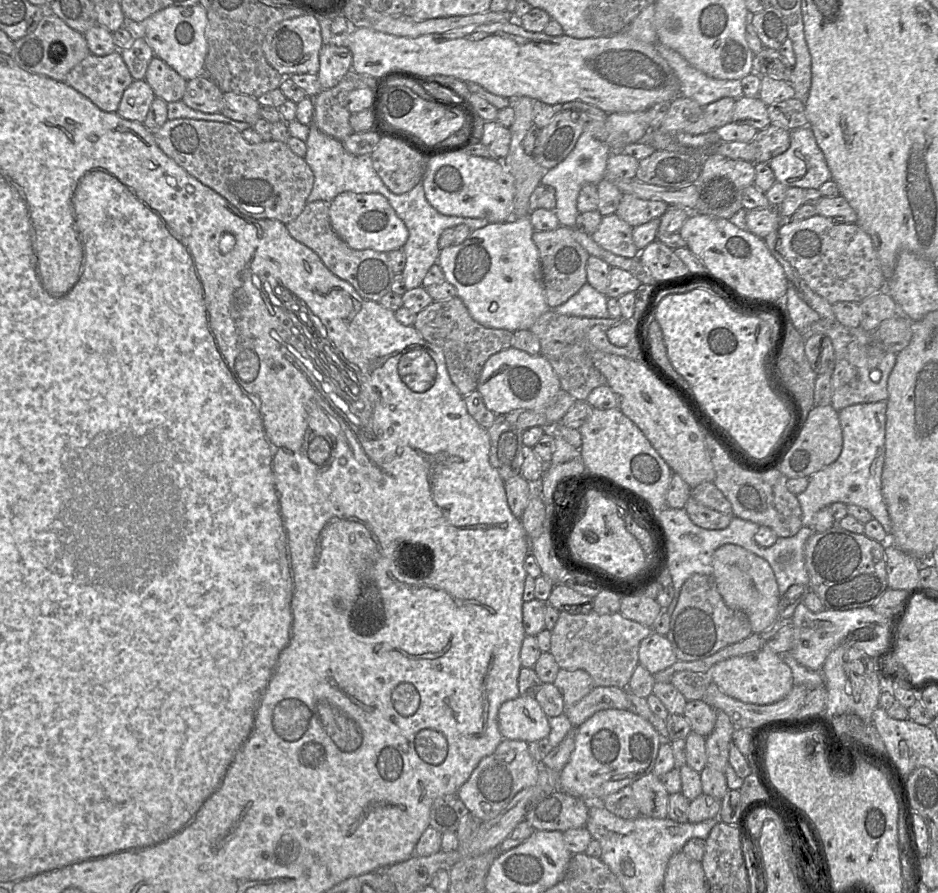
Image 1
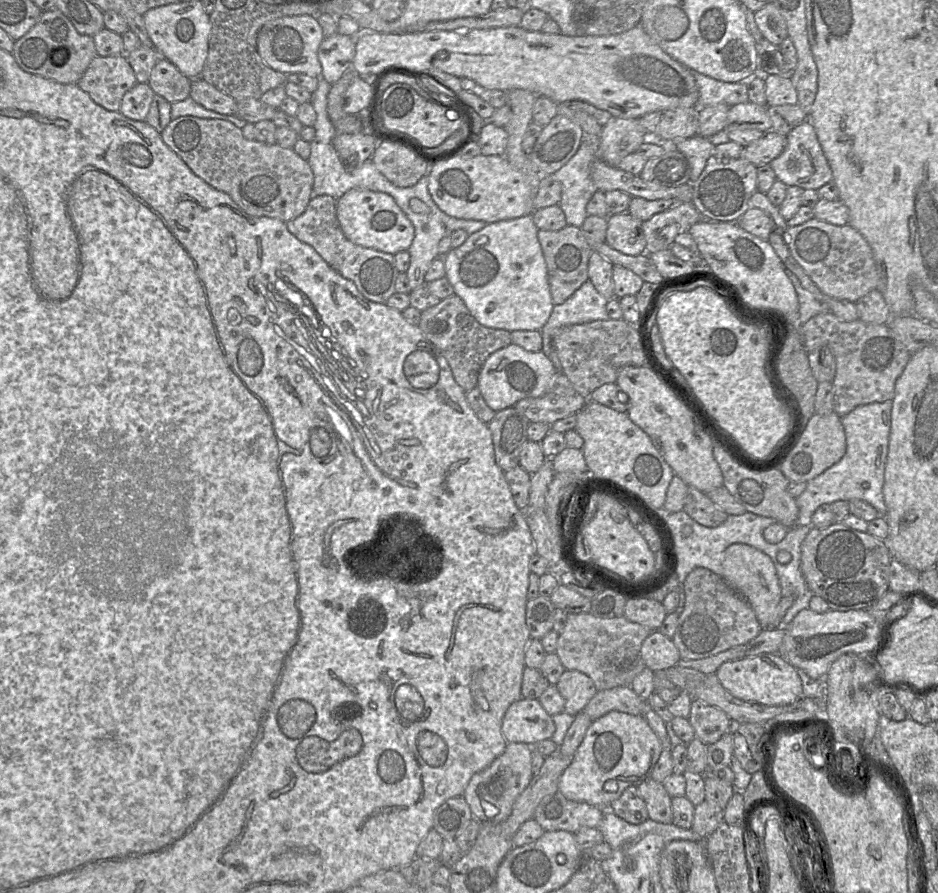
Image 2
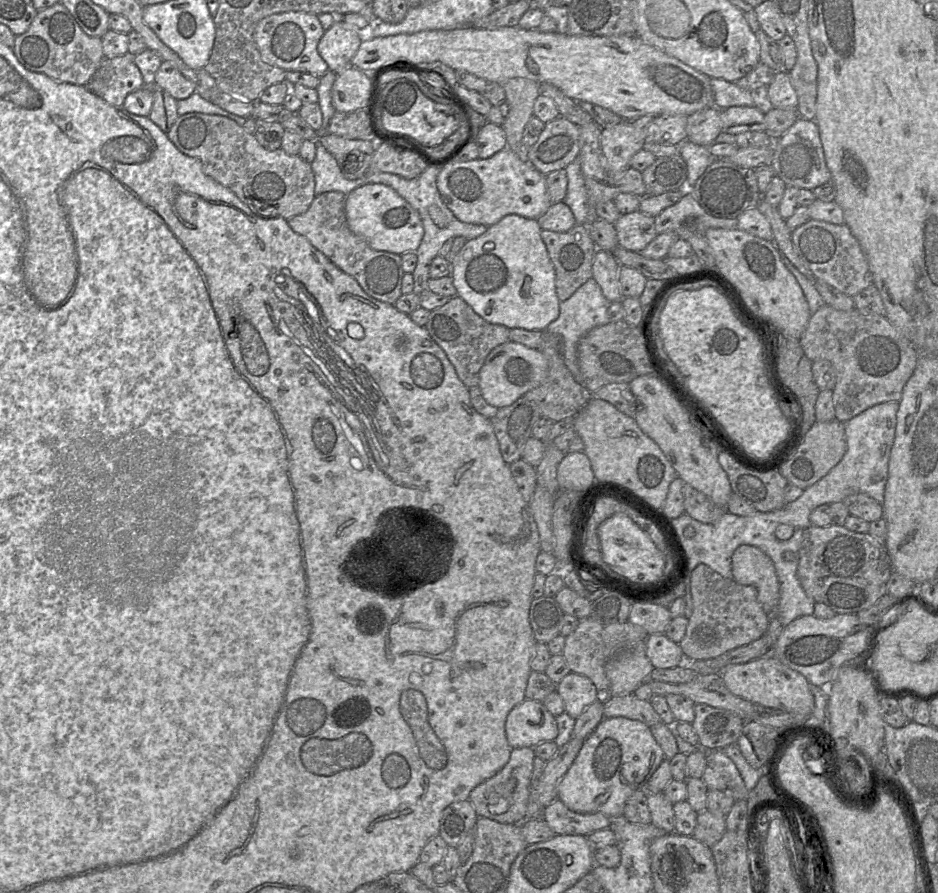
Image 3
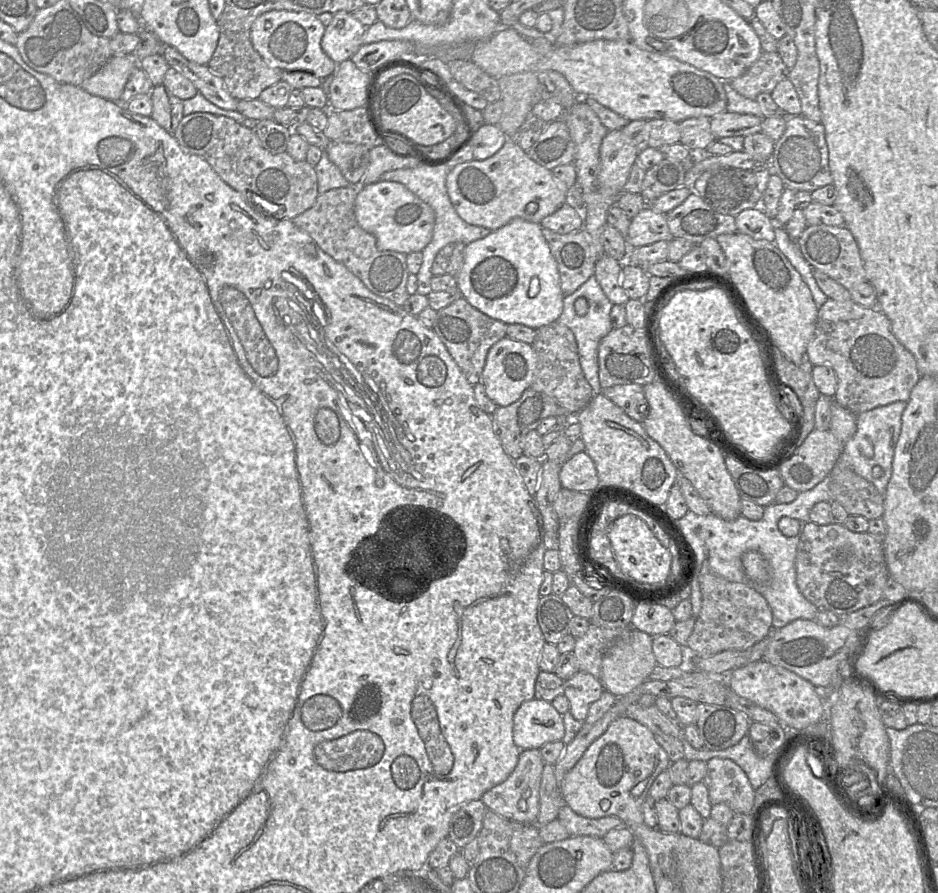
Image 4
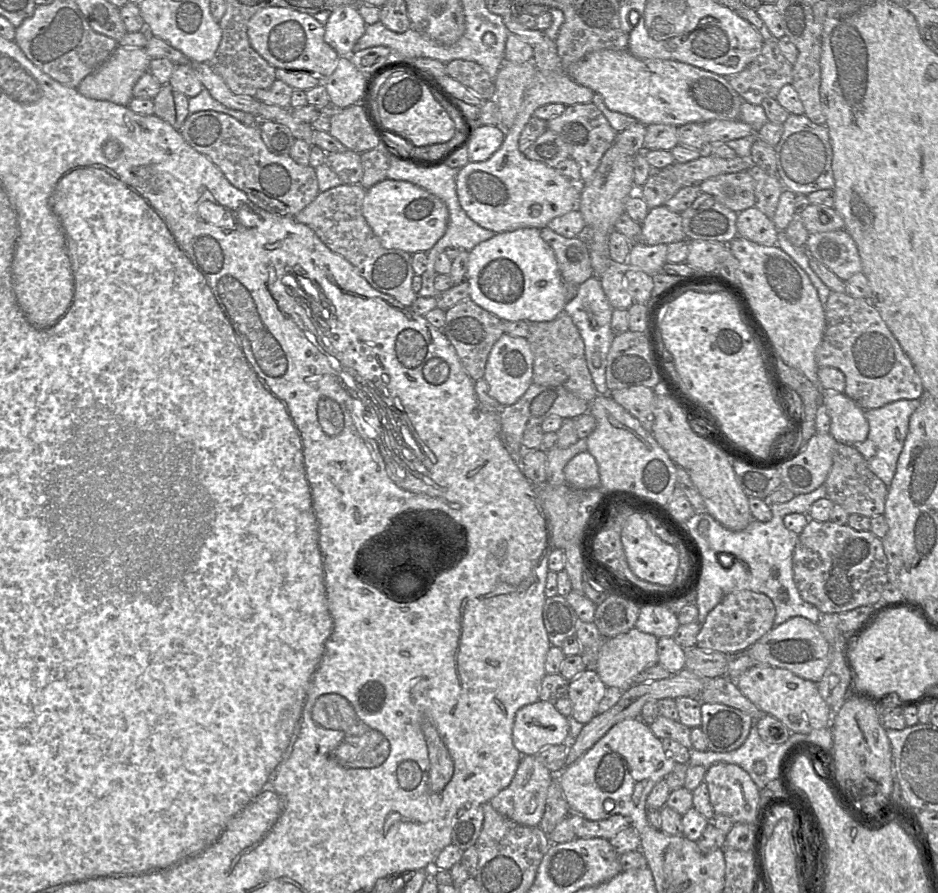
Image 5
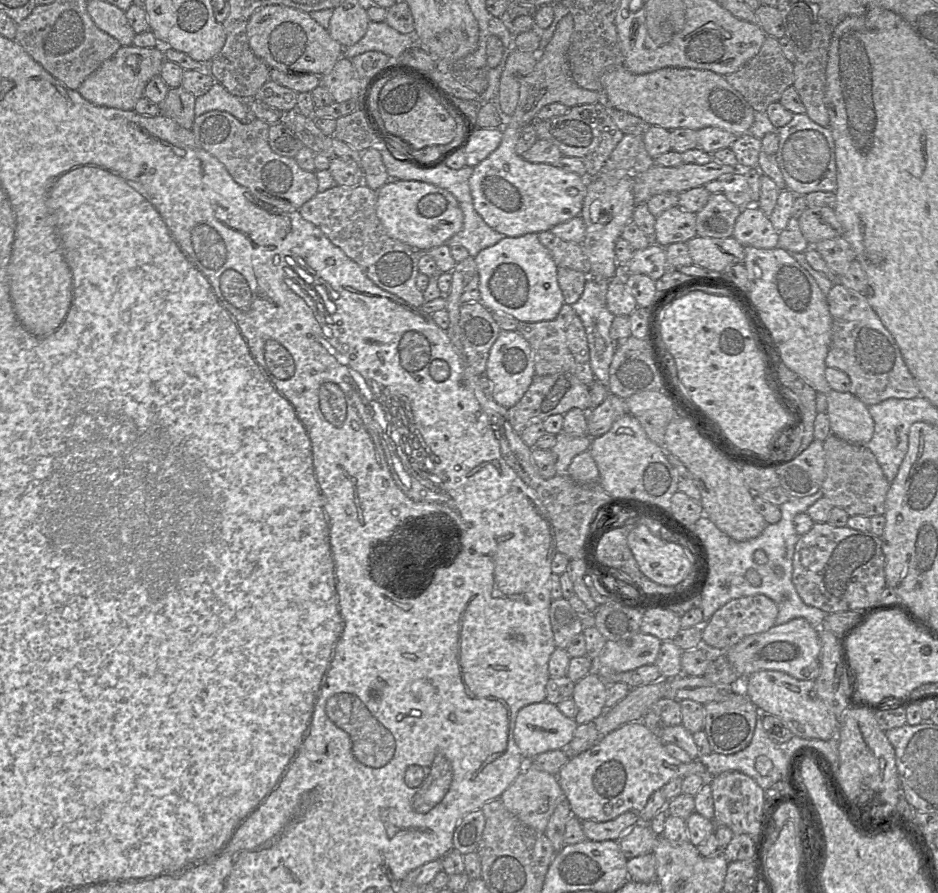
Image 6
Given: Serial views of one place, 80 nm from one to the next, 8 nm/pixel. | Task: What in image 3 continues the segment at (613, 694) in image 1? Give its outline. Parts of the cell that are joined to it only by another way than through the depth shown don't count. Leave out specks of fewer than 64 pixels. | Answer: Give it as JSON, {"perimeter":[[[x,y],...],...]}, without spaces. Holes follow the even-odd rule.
{"perimeter":[[[633,694],[627,696],[603,696],[603,715],[605,718],[621,716],[638,720],[648,727],[662,722],[649,701],[640,700]]]}

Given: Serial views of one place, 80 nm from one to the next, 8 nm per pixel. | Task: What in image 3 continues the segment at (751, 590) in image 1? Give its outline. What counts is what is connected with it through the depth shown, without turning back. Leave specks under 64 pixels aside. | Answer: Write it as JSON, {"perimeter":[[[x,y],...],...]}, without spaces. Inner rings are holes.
{"perimeter":[[[740,545],[731,558],[732,579],[753,586],[757,600],[768,615],[773,615],[780,599],[779,580],[771,558],[752,545]]]}

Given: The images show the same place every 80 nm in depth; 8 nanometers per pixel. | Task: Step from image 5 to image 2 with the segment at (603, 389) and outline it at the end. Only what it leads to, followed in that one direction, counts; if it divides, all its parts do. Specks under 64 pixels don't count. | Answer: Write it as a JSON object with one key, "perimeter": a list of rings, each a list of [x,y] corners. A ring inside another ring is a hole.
{"perimeter":[[[588,279],[562,304],[554,305],[548,321],[540,330],[541,351],[548,356],[558,372],[560,364],[553,349],[556,331],[563,326],[609,319],[606,311],[607,301]]]}

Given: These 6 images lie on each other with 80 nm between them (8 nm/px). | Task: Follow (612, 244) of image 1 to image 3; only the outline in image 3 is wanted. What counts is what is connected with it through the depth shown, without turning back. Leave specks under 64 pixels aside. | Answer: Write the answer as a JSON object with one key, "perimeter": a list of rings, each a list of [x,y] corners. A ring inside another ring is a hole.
{"perimeter":[[[640,211],[621,215],[613,225],[618,247],[632,252],[639,253],[658,235],[654,217]]]}

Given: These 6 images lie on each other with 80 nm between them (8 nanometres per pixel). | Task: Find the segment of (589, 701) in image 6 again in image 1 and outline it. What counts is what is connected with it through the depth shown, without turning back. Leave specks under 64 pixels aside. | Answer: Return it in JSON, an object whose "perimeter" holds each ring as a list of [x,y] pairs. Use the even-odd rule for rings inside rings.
{"perimeter":[[[559,669],[553,683],[563,696],[565,710],[574,706],[596,687],[592,677],[581,669]]]}

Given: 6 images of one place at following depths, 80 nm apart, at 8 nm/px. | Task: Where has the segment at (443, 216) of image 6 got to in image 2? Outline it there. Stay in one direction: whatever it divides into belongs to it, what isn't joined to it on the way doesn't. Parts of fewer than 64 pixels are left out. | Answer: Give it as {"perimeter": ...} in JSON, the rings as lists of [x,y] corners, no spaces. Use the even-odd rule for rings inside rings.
{"perimeter":[[[350,189],[337,200],[336,216],[344,235],[352,243],[392,255],[407,251],[414,238],[414,227],[395,200],[384,192]]]}

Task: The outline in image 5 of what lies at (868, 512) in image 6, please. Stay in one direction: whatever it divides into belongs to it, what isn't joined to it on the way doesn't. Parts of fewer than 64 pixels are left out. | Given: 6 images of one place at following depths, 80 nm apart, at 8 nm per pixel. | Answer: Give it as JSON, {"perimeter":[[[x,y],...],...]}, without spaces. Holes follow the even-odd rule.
{"perimeter":[[[835,443],[832,467],[824,485],[827,498],[840,505],[848,514],[859,514],[869,518],[884,515],[888,487],[870,470],[854,446]]]}

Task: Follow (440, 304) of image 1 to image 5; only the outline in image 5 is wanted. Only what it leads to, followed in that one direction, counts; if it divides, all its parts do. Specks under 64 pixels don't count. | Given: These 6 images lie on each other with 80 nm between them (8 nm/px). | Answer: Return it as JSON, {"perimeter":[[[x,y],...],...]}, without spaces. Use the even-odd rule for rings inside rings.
{"perimeter":[[[465,299],[445,311],[445,324],[441,331],[454,347],[466,373],[475,382],[483,378],[489,352],[504,333],[504,324],[471,299]]]}

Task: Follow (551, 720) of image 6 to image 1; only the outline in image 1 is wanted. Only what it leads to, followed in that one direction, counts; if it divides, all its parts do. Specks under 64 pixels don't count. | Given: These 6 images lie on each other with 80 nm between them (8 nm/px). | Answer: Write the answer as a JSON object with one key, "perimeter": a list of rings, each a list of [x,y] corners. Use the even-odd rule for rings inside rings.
{"perimeter":[[[521,695],[500,706],[498,728],[504,739],[527,743],[547,738],[551,730],[548,716],[535,698]]]}

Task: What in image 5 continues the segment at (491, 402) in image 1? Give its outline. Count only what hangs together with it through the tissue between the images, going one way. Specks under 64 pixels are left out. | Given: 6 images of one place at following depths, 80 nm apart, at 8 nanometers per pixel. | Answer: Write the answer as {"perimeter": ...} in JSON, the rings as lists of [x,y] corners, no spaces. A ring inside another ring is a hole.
{"perimeter":[[[503,333],[491,348],[483,378],[489,386],[489,394],[500,407],[516,403],[532,383],[533,353],[526,338]]]}

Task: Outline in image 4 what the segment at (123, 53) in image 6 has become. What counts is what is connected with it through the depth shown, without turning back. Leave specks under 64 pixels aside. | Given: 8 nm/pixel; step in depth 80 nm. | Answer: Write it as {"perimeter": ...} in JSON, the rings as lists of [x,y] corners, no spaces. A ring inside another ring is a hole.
{"perimeter":[[[132,54],[112,57],[80,87],[91,95],[120,102],[125,84],[138,61]]]}

